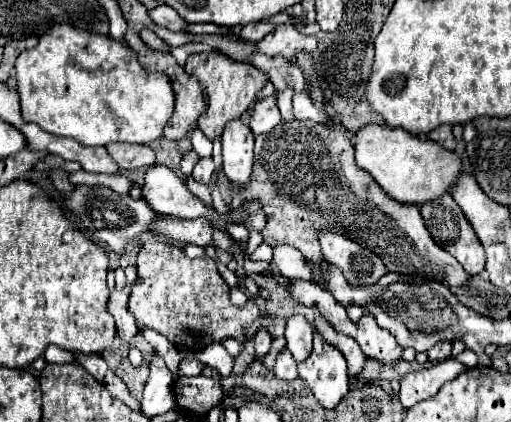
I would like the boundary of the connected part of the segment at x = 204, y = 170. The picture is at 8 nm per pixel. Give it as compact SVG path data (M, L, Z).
M204 157L204 159L200 159L198 163L196 163L196 167L194 167L194 171L192 171L192 177L198 181L198 183L210 183L210 179L212 179L212 173L214 173L214 159L212 157Z

